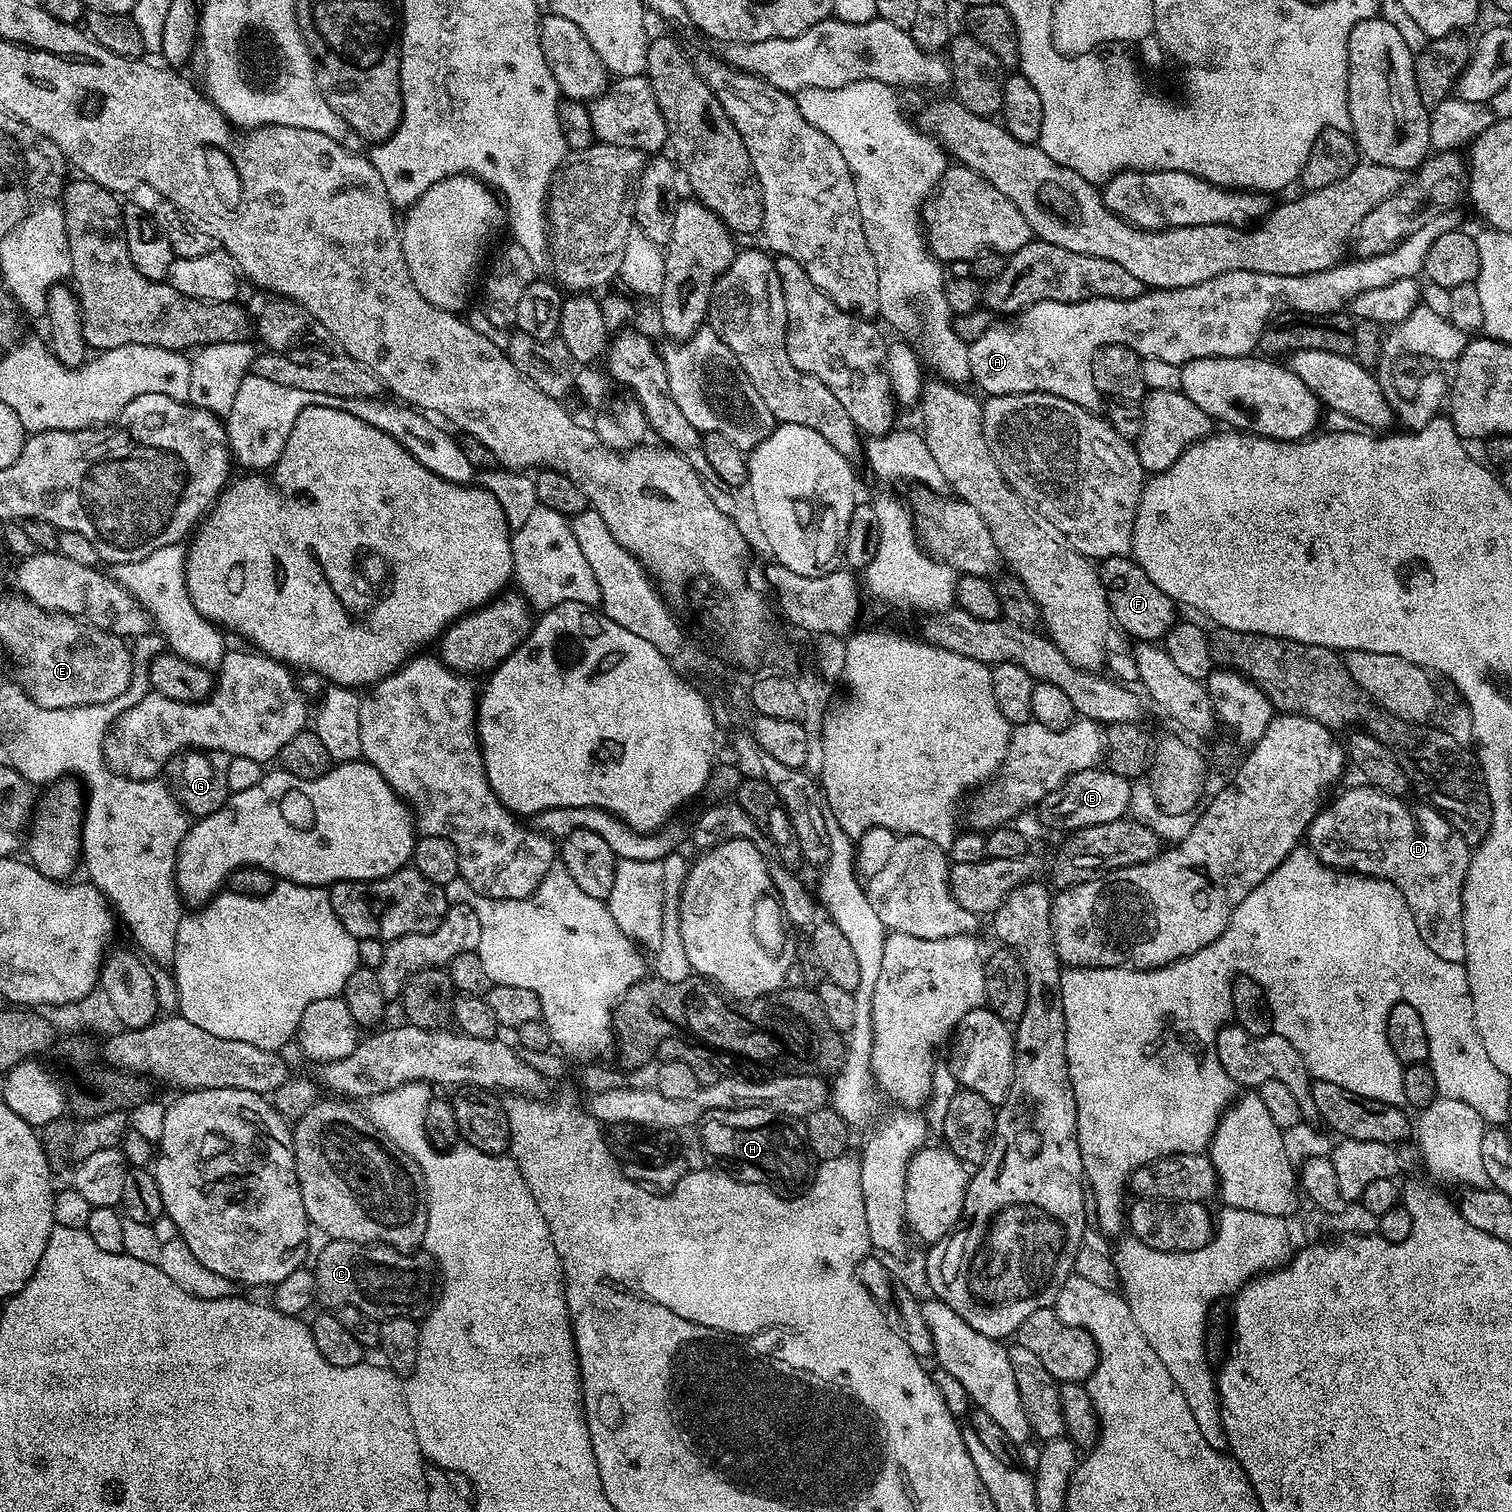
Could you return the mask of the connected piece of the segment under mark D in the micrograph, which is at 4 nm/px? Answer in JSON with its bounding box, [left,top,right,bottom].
[1307,786,1472,964]

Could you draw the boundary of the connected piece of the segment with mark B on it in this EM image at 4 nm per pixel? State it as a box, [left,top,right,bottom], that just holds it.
[1038,767,1133,830]

